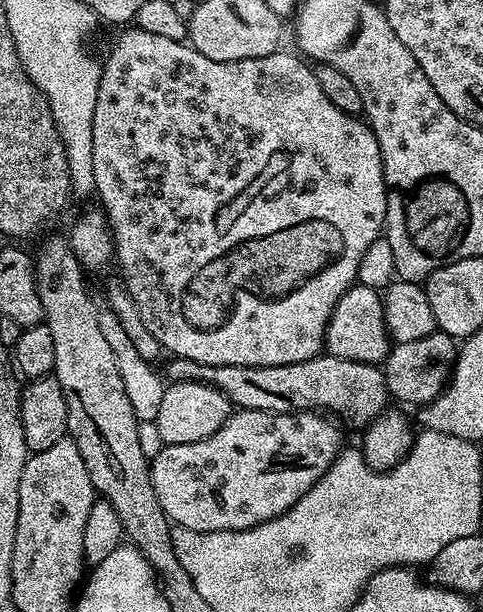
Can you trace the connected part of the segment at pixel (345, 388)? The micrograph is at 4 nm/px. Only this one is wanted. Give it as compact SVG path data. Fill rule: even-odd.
M323 352L300 364L245 366L244 364L200 364L196 360L174 358L170 378L175 382L203 382L228 396L233 407L277 414L298 414L301 410L325 412L339 419L347 418L354 426L365 428L381 416L391 401L386 376L381 365L353 362ZM334 414L339 414L334 415Z

